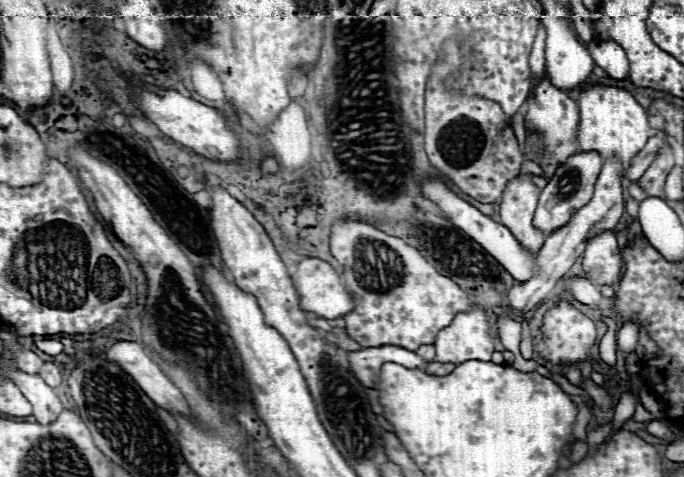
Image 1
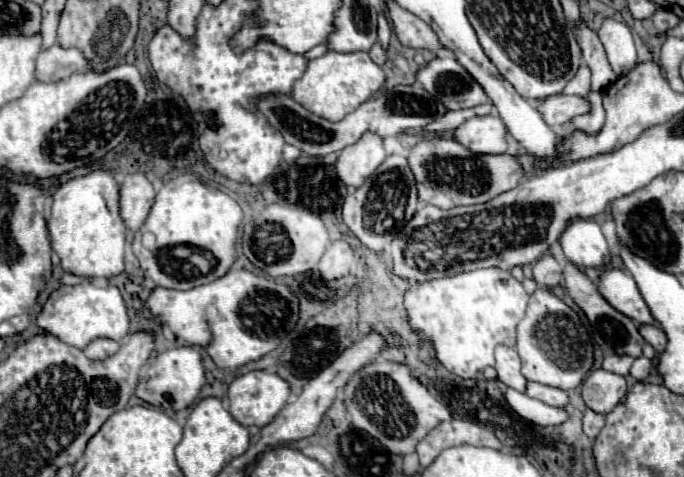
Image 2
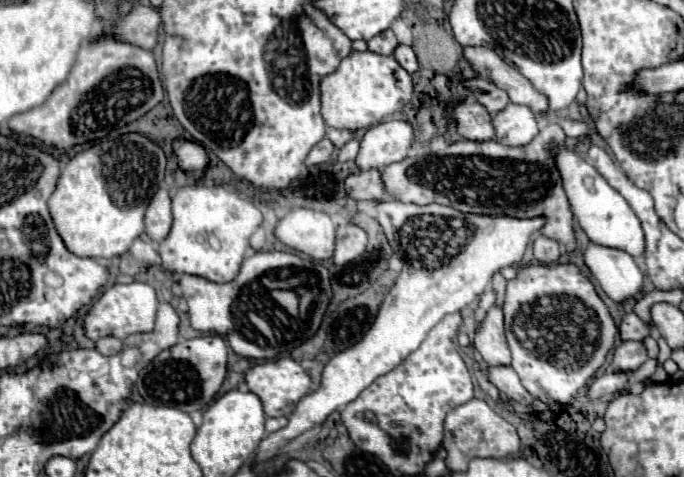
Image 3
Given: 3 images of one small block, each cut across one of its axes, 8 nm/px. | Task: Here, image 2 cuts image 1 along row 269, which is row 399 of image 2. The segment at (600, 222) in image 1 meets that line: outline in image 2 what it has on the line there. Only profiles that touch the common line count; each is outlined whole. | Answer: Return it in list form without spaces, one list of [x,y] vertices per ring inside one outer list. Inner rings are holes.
[[[528,382],[528,392],[530,398],[542,400],[548,406],[556,406],[556,408],[566,408],[570,404],[568,392],[560,390],[560,388],[552,388],[552,386],[544,386],[544,384],[536,384],[536,382]]]

